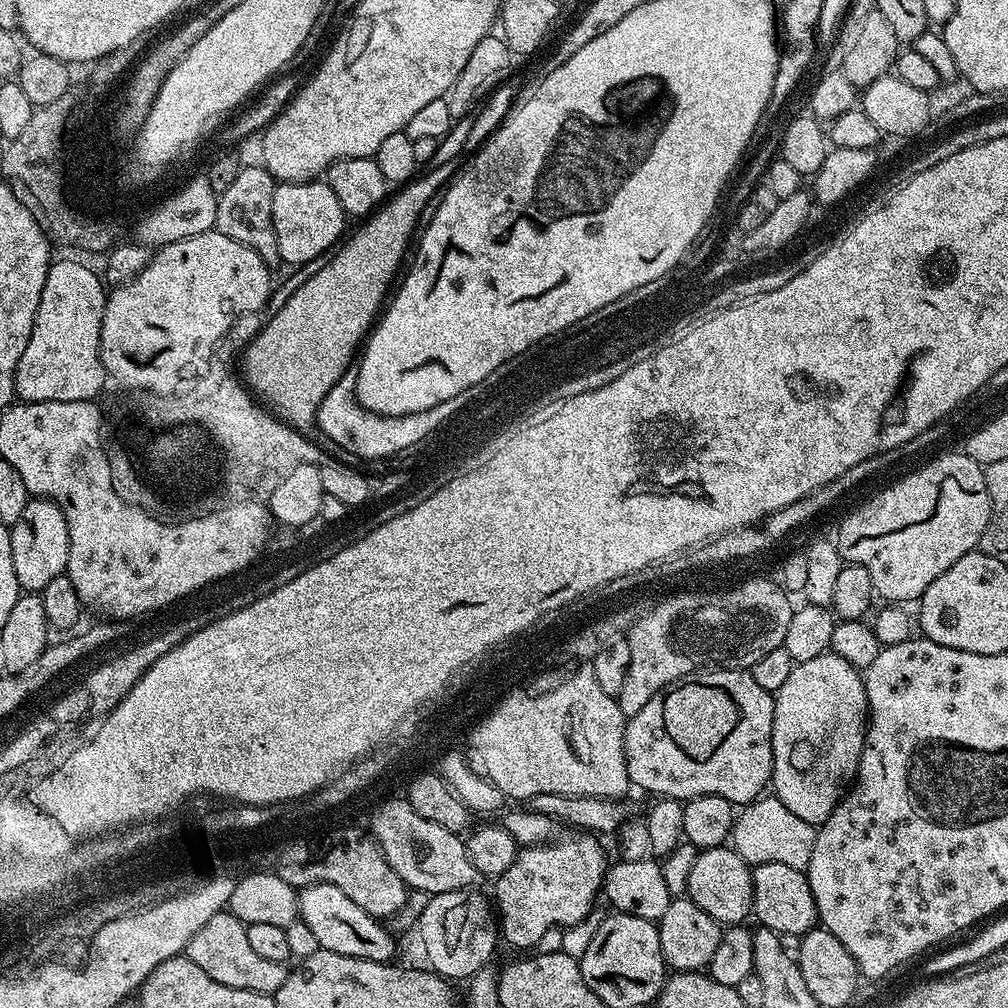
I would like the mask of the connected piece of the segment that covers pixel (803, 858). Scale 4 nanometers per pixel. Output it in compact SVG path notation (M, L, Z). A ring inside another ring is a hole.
M764 794L752 801L735 817L730 837L731 847L749 866L766 862L782 862L782 866L807 869L810 854L814 854L816 828L810 822L802 822L798 814L786 810L774 794Z

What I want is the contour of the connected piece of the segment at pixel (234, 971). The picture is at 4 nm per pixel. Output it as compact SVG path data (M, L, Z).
M228 910L214 914L190 938L186 955L190 962L194 962L194 966L202 966L202 970L206 970L206 974L210 974L214 982L222 982L222 986L234 986L238 990L254 990L267 996L272 996L280 989L290 971L288 964L269 962L267 958L261 958L246 938L245 925Z

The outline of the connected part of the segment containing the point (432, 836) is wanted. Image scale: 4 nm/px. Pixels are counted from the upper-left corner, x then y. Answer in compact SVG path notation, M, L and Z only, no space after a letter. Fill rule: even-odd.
M407 799L386 801L372 816L370 835L382 850L386 862L390 862L394 874L398 874L398 878L402 878L402 882L409 889L429 894L463 892L471 889L475 885L472 883L478 880L478 873L474 862L470 862L464 840L457 833L446 830L446 826L438 826L438 822L430 822L430 818L422 818L422 814L418 814L418 810L414 810L414 806L410 806Z

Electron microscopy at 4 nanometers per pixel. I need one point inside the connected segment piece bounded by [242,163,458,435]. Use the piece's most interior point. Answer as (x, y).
(302, 348)

